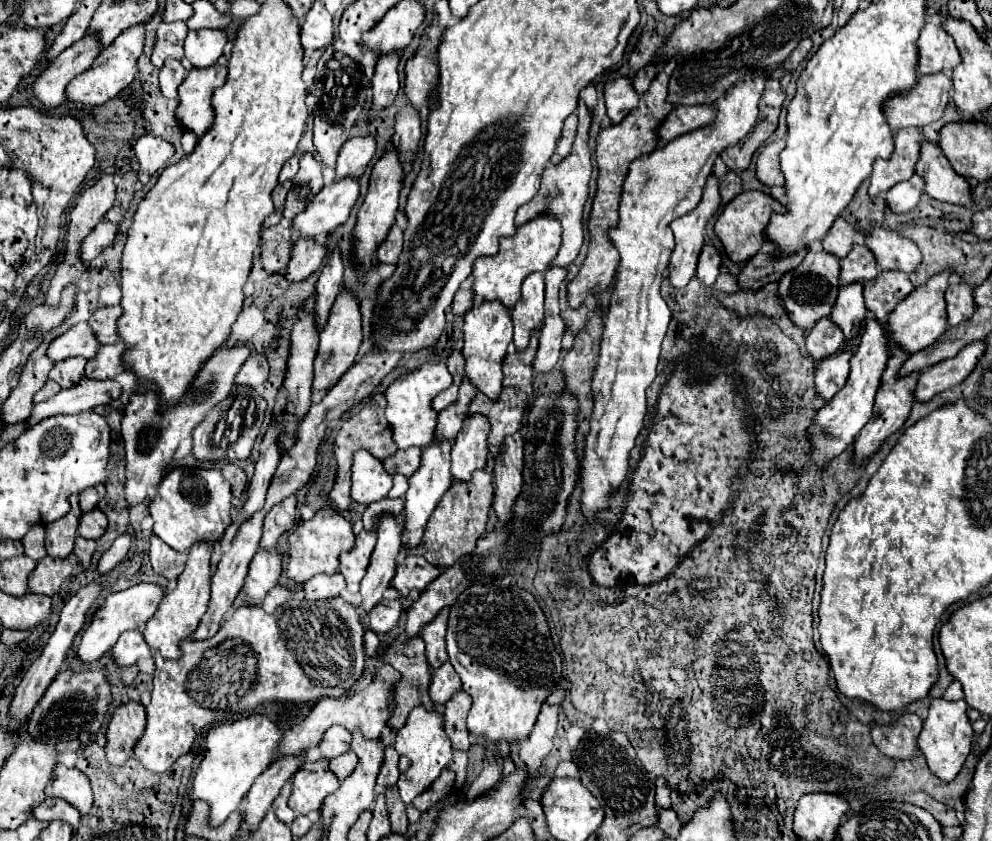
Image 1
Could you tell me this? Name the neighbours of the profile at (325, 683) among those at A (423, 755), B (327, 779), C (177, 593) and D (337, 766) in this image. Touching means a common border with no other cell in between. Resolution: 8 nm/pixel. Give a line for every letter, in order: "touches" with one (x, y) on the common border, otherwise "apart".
A: apart
B: apart
C: touches (174, 659)
D: apart

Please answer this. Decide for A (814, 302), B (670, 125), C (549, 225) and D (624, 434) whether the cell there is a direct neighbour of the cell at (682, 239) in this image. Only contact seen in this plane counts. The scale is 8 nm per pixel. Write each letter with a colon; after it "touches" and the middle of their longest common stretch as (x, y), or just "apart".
A: apart
B: apart
C: apart
D: touches (680, 216)

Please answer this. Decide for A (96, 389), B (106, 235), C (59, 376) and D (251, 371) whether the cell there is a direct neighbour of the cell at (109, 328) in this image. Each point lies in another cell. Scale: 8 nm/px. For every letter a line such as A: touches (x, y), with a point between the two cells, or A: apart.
A: apart
B: apart
C: apart
D: apart

